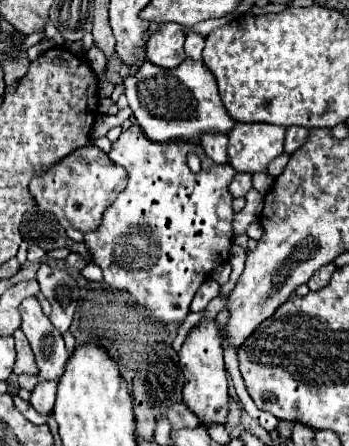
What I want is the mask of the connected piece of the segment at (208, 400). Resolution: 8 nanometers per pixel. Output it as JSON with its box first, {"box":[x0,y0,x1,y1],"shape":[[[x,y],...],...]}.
{"box":[179,321,229,429],"shape":[[[201,321],[197,329],[193,329],[179,351],[179,363],[185,373],[185,387],[183,387],[183,403],[189,411],[193,411],[199,423],[209,429],[211,425],[227,423],[229,413],[229,395],[227,395],[227,371],[223,365],[223,349],[221,337],[217,331],[215,321]]]}

